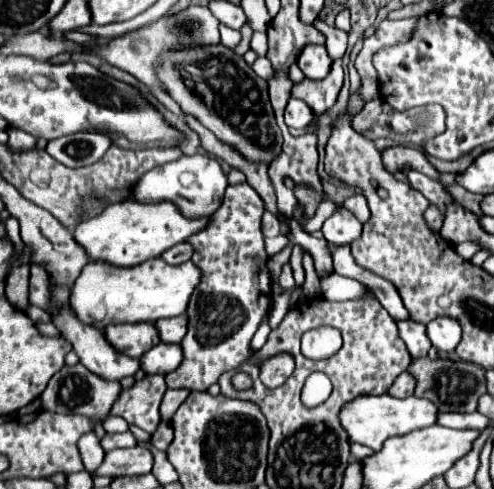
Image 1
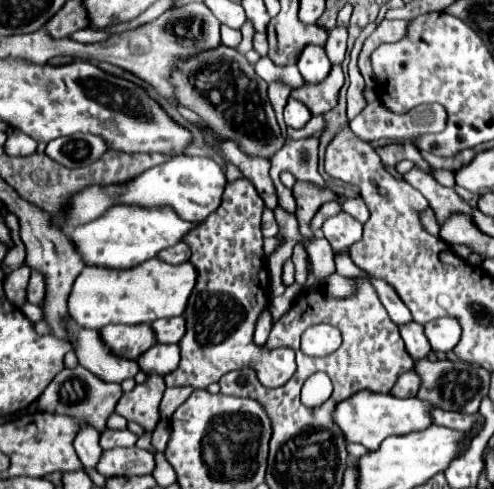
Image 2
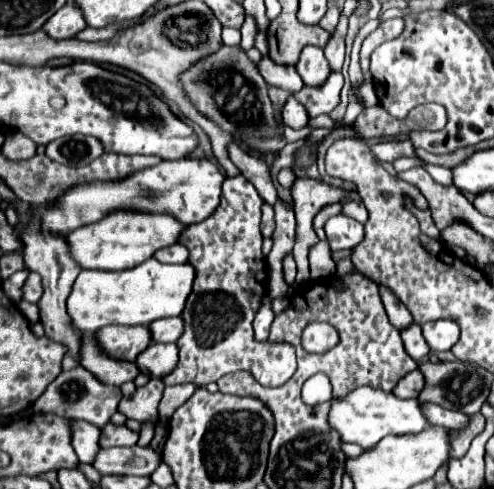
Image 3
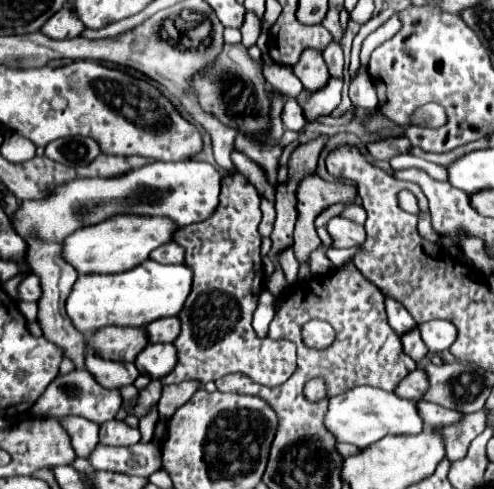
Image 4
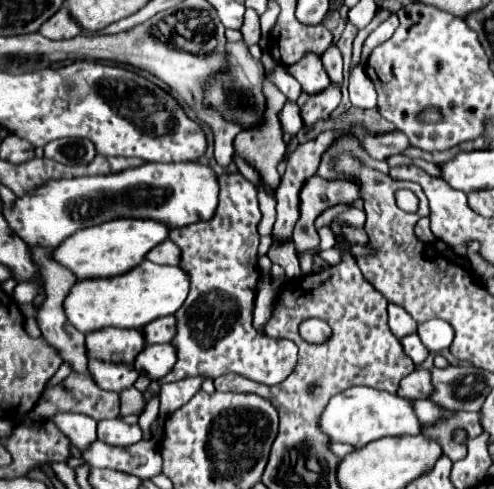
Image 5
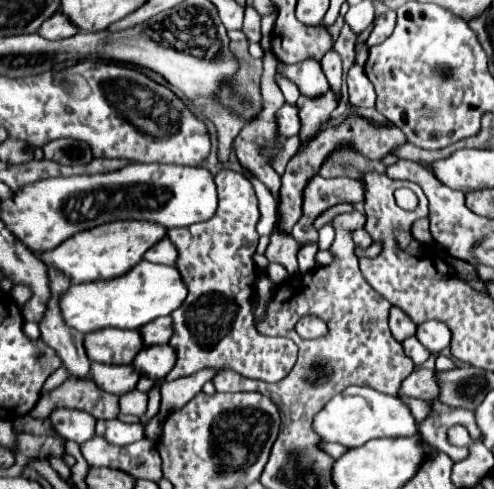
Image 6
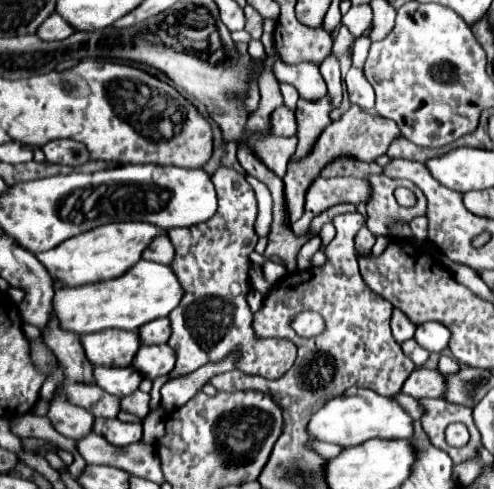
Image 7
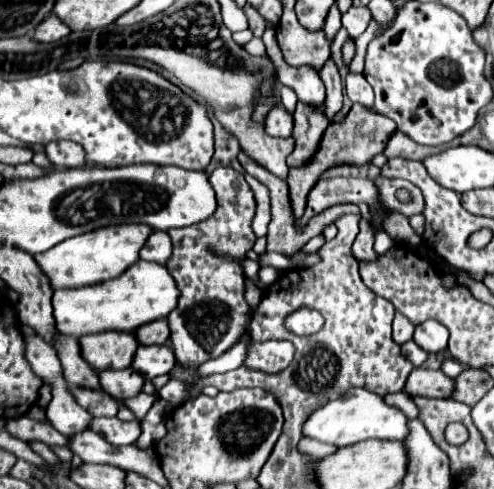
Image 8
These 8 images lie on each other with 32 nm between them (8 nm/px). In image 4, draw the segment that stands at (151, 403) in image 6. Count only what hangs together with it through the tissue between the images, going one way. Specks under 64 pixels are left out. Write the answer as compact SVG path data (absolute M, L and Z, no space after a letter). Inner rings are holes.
M157 406L139 420L139 430L141 432L140 442L146 443L153 439L155 425L158 421Z

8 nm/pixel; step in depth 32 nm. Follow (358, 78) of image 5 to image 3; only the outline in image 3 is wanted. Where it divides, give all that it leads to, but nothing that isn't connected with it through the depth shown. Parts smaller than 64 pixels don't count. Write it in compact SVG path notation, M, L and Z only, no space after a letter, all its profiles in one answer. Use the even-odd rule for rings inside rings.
M364 82L364 84L358 88L358 96L360 96L360 100L364 102L364 106L374 106L374 104L378 104L376 90L374 90L374 86L368 84L368 82Z

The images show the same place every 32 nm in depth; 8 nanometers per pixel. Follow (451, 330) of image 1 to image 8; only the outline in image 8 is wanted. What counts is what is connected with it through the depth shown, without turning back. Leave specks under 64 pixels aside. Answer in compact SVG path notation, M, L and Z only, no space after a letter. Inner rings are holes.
M428 320L416 326L414 342L424 348L426 352L442 352L448 346L448 328L444 328L436 320Z

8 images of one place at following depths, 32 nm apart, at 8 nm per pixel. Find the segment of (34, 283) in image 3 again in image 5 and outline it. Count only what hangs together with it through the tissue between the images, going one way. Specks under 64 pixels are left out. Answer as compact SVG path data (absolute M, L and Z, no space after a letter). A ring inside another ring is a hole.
M26 280L24 284L18 284L14 290L14 300L18 304L26 304L32 302L36 298L36 284L32 284L32 280Z

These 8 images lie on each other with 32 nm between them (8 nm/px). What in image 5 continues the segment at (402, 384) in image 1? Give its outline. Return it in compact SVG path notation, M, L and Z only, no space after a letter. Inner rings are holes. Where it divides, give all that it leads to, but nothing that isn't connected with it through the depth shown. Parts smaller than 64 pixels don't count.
M416 368L412 374L408 374L398 388L398 396L404 396L408 400L420 400L428 398L432 392L432 382L430 382L430 372L424 368Z

